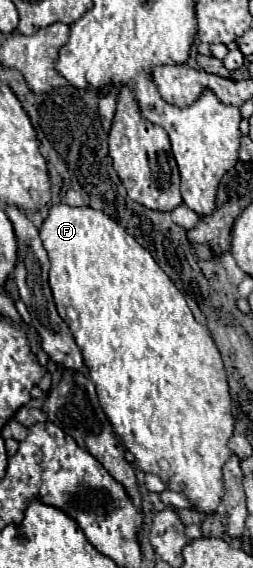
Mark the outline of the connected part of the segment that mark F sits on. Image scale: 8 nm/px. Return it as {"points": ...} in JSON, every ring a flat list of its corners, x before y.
{"points":[[62,202,60,204,50,204,48,206,48,216,44,218,42,228,40,228,40,238,42,238,44,248,48,252,48,258,50,258,50,288,52,288,56,310,58,310,60,318,68,324,78,348,82,350,84,364,88,368,90,380,96,384,100,406,104,408,114,432,122,438,122,444,134,454,136,466,142,472,152,472,152,474,160,476,168,484,168,490,184,492,190,498,190,502,196,506,198,512,212,514,216,510,216,506,220,504,220,498,224,494,222,466,232,454,230,448,226,446,226,442,232,436,234,418,232,418,232,412,230,412,232,410,232,398,230,398,230,392,228,392,224,362,220,358,220,352,218,352,210,332,194,318,194,314,192,314,192,310,186,302,186,296,174,286,174,282,166,276,166,272,156,264,152,254,146,248,142,248,130,234,126,234,126,230,102,210,95,210,89,206,68,206,68,204,62,204]]}

